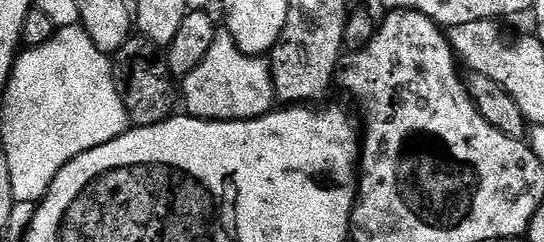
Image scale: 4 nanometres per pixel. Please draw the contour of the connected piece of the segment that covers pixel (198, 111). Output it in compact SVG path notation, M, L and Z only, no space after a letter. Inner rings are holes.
M227 30L217 31L209 53L188 76L183 77L180 92L187 115L201 120L254 120L277 103L269 61L258 56L246 55Z

